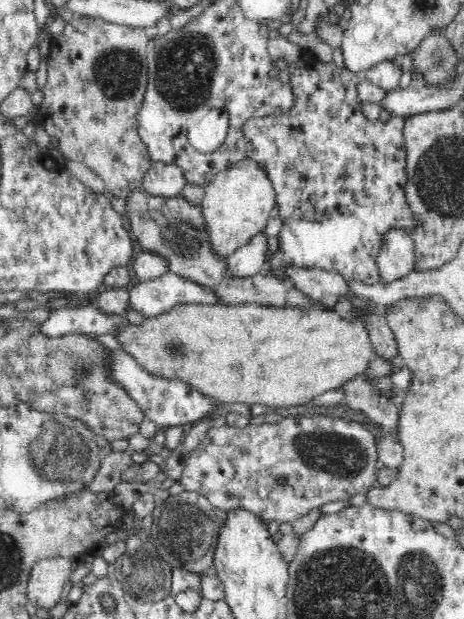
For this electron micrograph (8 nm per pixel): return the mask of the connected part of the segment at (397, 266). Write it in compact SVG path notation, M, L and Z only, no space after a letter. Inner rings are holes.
M395 226L382 235L378 253L381 282L391 283L405 277L416 263L416 243L409 228Z

